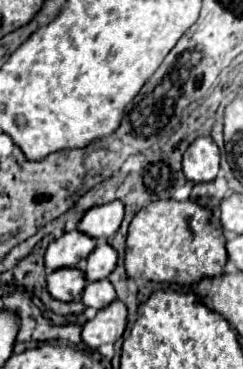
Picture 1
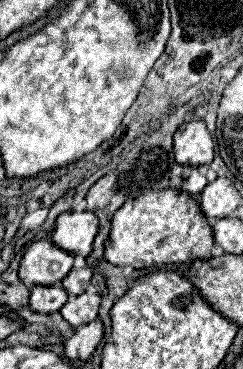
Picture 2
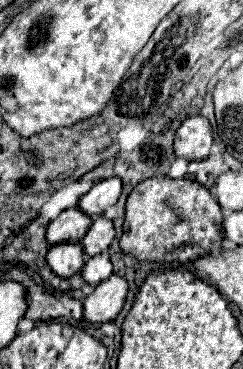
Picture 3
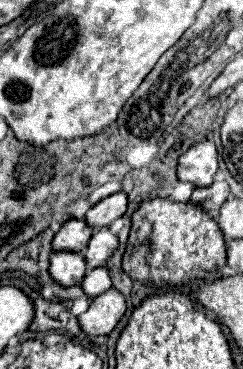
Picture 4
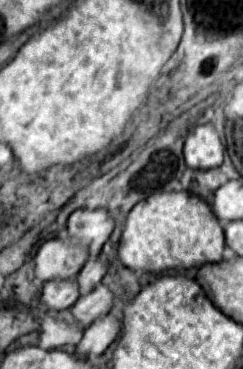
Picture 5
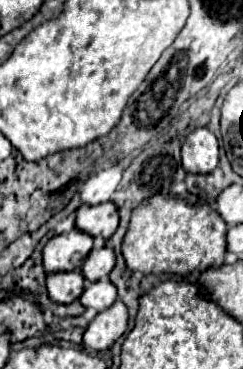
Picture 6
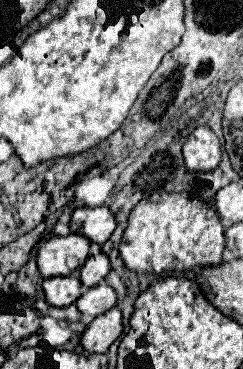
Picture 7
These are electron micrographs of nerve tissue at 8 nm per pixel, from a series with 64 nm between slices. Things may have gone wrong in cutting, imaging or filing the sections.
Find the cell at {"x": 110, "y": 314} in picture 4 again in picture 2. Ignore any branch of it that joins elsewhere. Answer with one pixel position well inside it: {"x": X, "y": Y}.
{"x": 87, "y": 339}

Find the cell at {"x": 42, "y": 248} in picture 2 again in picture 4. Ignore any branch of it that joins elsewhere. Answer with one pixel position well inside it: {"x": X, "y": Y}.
{"x": 75, "y": 236}

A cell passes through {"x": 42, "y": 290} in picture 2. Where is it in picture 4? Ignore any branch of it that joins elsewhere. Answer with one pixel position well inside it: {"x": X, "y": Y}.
{"x": 68, "y": 269}

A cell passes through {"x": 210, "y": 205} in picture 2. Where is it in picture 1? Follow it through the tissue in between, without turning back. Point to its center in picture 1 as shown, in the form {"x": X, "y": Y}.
{"x": 239, "y": 214}

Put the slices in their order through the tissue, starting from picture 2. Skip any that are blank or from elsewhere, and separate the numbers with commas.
2, 5, 7, 6, 1, 3, 4

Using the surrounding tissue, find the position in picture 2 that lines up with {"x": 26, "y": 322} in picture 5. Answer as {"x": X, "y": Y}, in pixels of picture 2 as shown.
{"x": 17, "y": 321}

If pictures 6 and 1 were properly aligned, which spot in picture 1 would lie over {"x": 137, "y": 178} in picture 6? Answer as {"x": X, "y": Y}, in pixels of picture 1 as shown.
{"x": 138, "y": 183}

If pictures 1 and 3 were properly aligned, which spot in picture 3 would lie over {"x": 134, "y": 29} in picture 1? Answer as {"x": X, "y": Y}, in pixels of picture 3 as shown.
{"x": 123, "y": 8}

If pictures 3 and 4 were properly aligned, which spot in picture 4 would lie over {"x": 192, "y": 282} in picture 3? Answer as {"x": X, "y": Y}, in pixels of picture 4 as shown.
{"x": 187, "y": 305}

